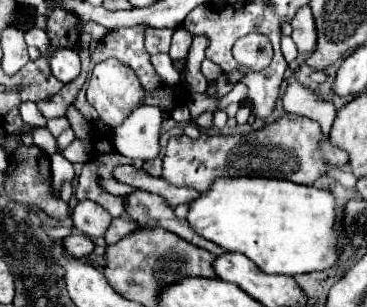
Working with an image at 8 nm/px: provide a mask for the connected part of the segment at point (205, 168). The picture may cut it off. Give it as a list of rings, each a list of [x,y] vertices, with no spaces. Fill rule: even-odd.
[[[284,114],[280,120],[266,124],[264,128],[244,136],[206,136],[198,140],[184,136],[170,138],[164,154],[162,178],[174,186],[190,186],[198,192],[208,190],[216,178],[250,176],[250,178],[280,178],[296,184],[314,184],[328,172],[328,164],[344,168],[348,164],[348,152],[324,140],[322,144],[320,124],[294,114]]]

